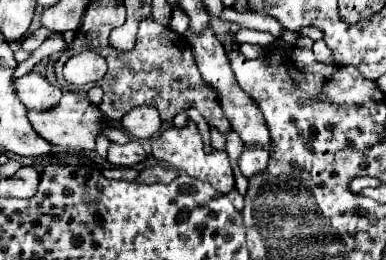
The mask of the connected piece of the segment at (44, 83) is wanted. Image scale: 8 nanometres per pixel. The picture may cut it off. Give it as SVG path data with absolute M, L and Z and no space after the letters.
M38 70L28 72L16 80L16 92L20 102L30 110L48 110L62 96L62 90L52 86Z

